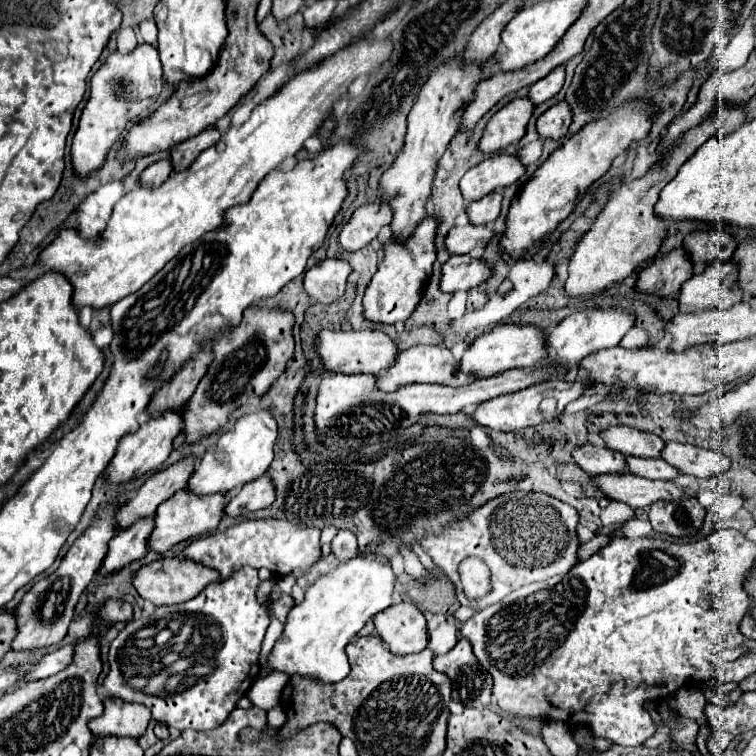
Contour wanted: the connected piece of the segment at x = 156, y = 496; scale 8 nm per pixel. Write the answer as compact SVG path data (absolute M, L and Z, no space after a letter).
M185 458L175 462L173 466L153 474L147 478L147 482L135 492L133 498L129 498L115 514L115 522L119 530L125 530L133 526L133 522L145 518L145 516L155 516L155 510L161 502L169 500L177 490L185 488L191 472L193 472L195 458Z

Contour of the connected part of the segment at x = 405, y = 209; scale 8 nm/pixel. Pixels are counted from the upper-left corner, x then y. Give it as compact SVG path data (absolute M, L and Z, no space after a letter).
M449 60L443 68L437 68L421 88L421 94L413 110L409 112L409 128L405 144L397 154L393 166L385 170L379 180L379 190L381 190L379 200L389 204L389 208L393 210L393 220L391 220L393 242L405 242L405 238L413 234L417 224L429 216L425 204L427 198L431 196L437 164L445 154L449 140L457 134L461 122L461 110L473 98L473 90L481 78L483 78L483 66L461 64L461 60Z

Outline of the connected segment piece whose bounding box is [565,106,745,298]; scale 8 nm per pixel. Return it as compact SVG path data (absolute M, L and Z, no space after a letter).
M719 108L707 122L701 126L689 130L681 142L671 150L671 160L661 166L651 166L645 176L623 182L605 204L603 212L597 216L593 226L585 236L579 238L575 252L569 260L569 278L565 282L565 294L571 298L577 296L593 296L601 294L603 290L611 288L617 282L623 282L627 276L631 276L647 258L653 258L661 246L661 240L667 234L665 222L659 220L653 214L653 206L659 200L659 192L667 186L667 182L677 174L681 164L693 156L693 152L707 142L711 136L715 136L719 130L723 134L729 134L733 128L745 122L743 108Z

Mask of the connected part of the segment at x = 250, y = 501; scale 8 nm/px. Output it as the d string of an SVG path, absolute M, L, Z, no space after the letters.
M261 476L241 488L237 496L233 496L227 506L225 506L225 516L229 518L239 518L239 516L249 516L257 510L263 510L271 506L275 500L275 490L273 484L267 476Z

